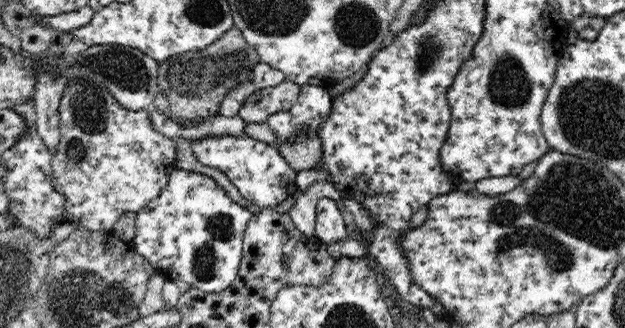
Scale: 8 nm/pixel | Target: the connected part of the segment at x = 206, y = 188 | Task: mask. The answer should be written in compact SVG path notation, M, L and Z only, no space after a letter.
M173 169L158 197L136 214L136 238L132 243L136 252L152 264L156 273L173 281L180 279L206 293L220 293L237 278L242 262L244 233L253 214L249 208L232 201L214 178L198 172Z

